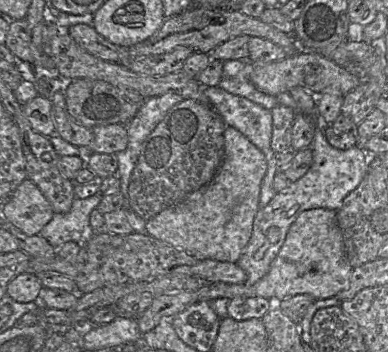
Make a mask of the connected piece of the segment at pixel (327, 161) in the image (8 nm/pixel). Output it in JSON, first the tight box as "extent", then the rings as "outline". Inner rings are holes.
{"extent":[236,124,371,284],"outline":[[[316,124],[316,131],[310,146],[313,154],[313,163],[307,173],[302,176],[300,179],[296,180],[295,182],[291,182],[290,185],[285,188],[284,190],[276,193],[271,201],[263,208],[259,208],[257,211],[254,222],[253,222],[253,231],[251,238],[243,249],[241,256],[239,257],[238,261],[236,262],[237,265],[244,270],[247,275],[247,281],[245,283],[253,284],[264,277],[278,255],[279,251],[281,250],[288,231],[291,225],[296,221],[300,213],[305,210],[314,209],[314,208],[326,208],[330,210],[338,211],[343,203],[345,197],[354,189],[358,187],[361,183],[363,178],[368,173],[368,166],[369,166],[369,159],[371,156],[364,151],[362,148],[354,146],[347,150],[340,150],[334,148],[330,145],[324,135],[324,128],[318,128]],[[271,227],[278,227],[280,229],[280,239],[277,243],[271,244],[269,248],[264,252],[263,257],[260,260],[255,259],[256,252],[262,247],[267,239],[267,232],[268,229]]]}

